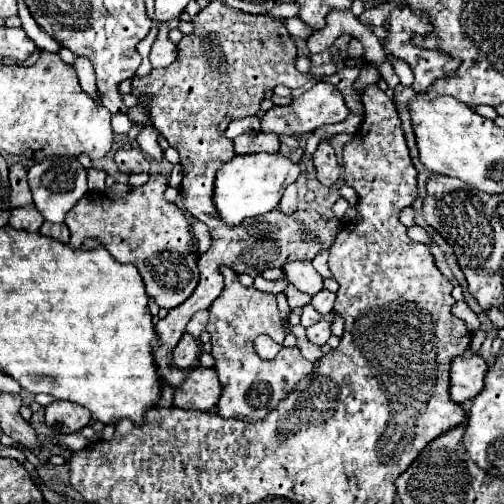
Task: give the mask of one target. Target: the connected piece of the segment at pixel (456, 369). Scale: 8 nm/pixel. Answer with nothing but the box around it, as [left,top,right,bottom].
[450,351,486,403]

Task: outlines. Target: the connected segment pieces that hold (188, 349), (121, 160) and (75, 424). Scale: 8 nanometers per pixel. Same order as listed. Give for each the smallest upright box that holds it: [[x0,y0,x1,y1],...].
[[172,333,198,369],[116,149,150,173],[46,401,92,433]]

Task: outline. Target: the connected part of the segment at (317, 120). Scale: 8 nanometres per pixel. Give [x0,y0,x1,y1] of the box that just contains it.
[260,83,350,135]

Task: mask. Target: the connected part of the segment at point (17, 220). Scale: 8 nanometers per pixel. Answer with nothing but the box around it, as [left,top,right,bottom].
[10,205,44,233]

